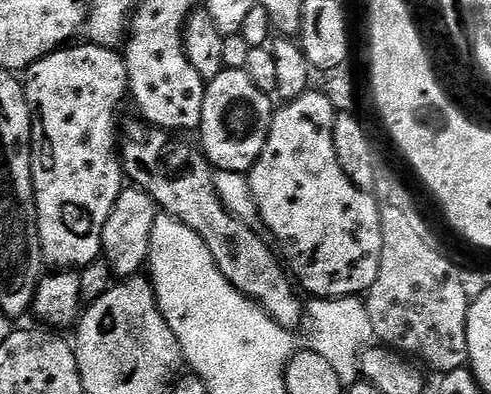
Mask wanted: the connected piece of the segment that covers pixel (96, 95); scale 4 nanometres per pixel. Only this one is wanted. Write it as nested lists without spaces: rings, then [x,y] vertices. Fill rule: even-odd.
[[[84,42],[84,47],[67,45],[53,51],[43,59],[39,59],[25,72],[25,90],[27,103],[31,106],[31,168],[33,169],[33,185],[35,186],[35,208],[39,218],[39,248],[43,251],[43,258],[55,269],[82,269],[96,262],[103,249],[103,230],[105,221],[109,221],[109,213],[113,213],[117,197],[125,186],[125,174],[117,150],[117,131],[115,135],[115,110],[129,95],[127,86],[127,66],[123,64],[123,56],[118,50],[110,47],[99,47],[95,43]]]

